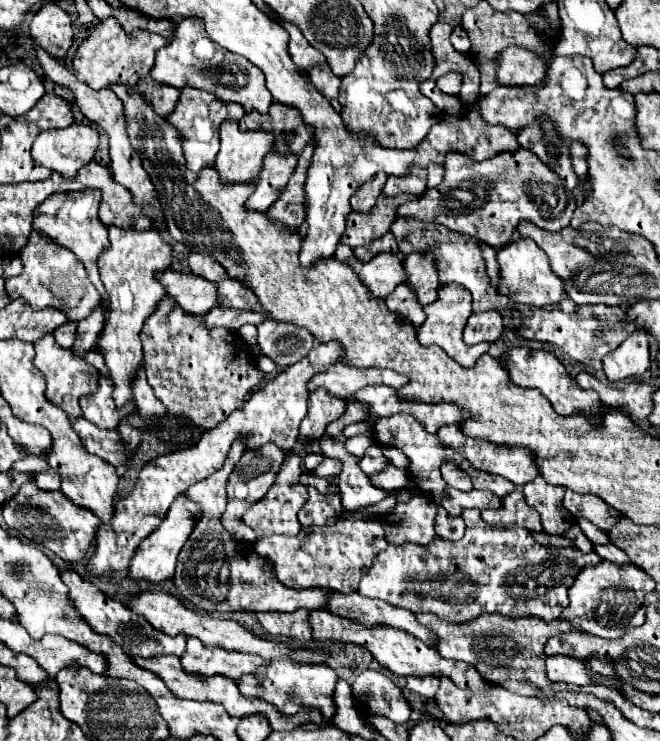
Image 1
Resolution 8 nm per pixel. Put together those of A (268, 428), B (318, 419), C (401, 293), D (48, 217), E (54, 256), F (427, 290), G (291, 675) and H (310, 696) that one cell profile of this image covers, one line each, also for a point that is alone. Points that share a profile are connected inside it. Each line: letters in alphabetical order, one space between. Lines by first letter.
A
B
C
D
E
F
G H

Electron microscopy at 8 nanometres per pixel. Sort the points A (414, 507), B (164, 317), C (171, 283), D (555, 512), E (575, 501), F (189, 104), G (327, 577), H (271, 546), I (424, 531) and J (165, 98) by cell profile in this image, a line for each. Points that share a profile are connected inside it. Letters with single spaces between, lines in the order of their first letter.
A I
B
C
D
E
F
G H
J

